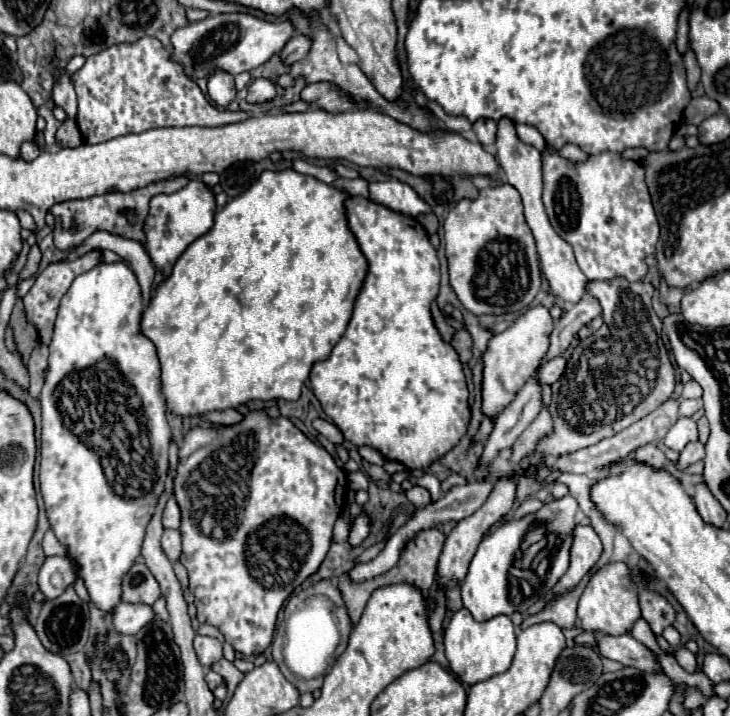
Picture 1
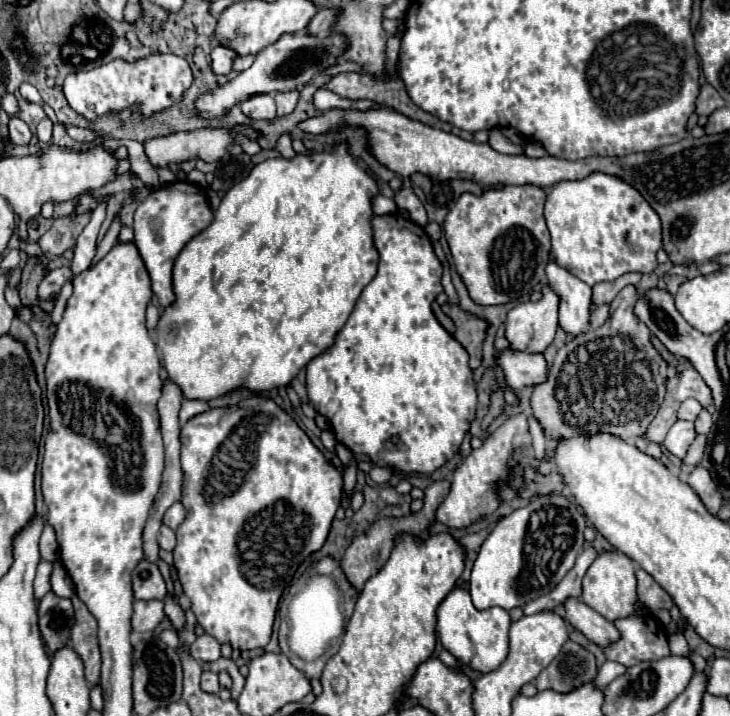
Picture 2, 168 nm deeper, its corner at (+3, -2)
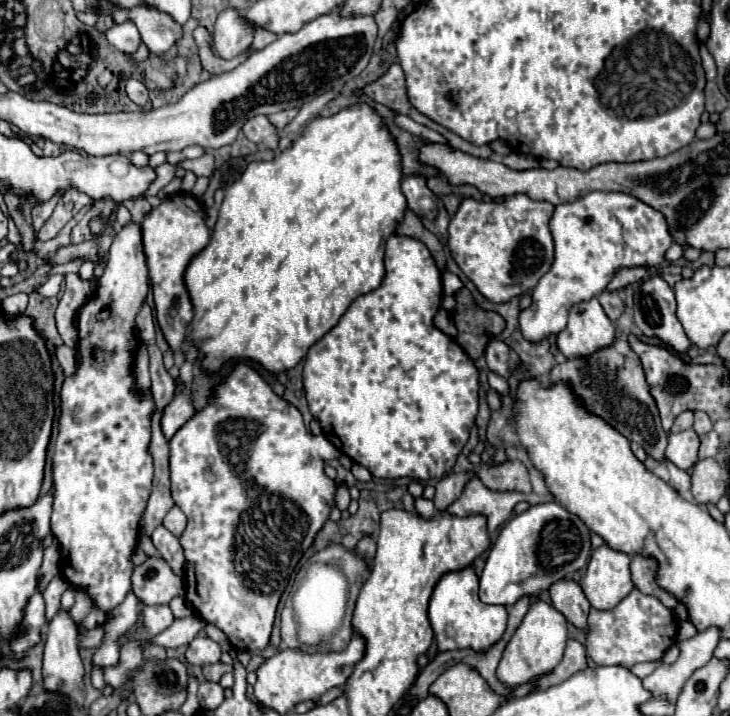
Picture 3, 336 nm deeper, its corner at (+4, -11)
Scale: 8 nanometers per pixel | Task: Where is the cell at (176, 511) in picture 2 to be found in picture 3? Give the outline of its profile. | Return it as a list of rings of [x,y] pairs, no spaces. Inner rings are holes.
[[[173,507],[173,509],[165,515],[163,525],[165,525],[173,535],[181,537],[183,531],[185,531],[185,527],[187,527],[187,517],[185,517],[185,513],[183,513],[179,507]]]

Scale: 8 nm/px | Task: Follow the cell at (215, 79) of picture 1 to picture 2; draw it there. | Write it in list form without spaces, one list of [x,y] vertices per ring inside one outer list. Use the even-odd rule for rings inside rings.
[[[214,46],[210,56],[212,56],[212,72],[216,76],[226,76],[232,72],[232,62],[236,58],[236,52],[232,52],[226,46]]]

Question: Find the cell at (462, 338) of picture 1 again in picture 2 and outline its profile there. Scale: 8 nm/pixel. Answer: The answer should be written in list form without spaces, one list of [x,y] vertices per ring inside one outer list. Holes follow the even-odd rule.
[[[456,310],[456,314],[452,314],[452,322],[456,324],[454,338],[464,346],[470,356],[470,368],[478,368],[482,364],[482,342],[488,324],[462,310]]]

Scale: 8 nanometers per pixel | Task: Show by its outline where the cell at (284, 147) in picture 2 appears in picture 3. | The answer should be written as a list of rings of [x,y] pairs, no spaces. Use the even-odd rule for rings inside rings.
[[[257,115],[253,119],[249,119],[243,125],[243,133],[249,141],[269,147],[269,149],[277,149],[277,129],[269,123],[269,119],[265,115]]]

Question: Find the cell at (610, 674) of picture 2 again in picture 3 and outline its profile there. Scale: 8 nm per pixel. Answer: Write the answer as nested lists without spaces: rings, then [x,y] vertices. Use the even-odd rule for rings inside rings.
[[[659,659],[659,661],[653,661],[653,663],[639,663],[639,665],[633,665],[631,671],[633,671],[637,677],[643,679],[643,677],[647,677],[649,673],[653,673],[661,663],[663,663],[661,659]]]

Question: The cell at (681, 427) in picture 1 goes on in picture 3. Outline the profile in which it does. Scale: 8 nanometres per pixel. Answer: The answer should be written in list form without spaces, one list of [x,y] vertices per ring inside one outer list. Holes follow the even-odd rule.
[[[693,429],[671,433],[665,457],[675,463],[679,469],[691,469],[697,463],[699,451],[699,435]]]

